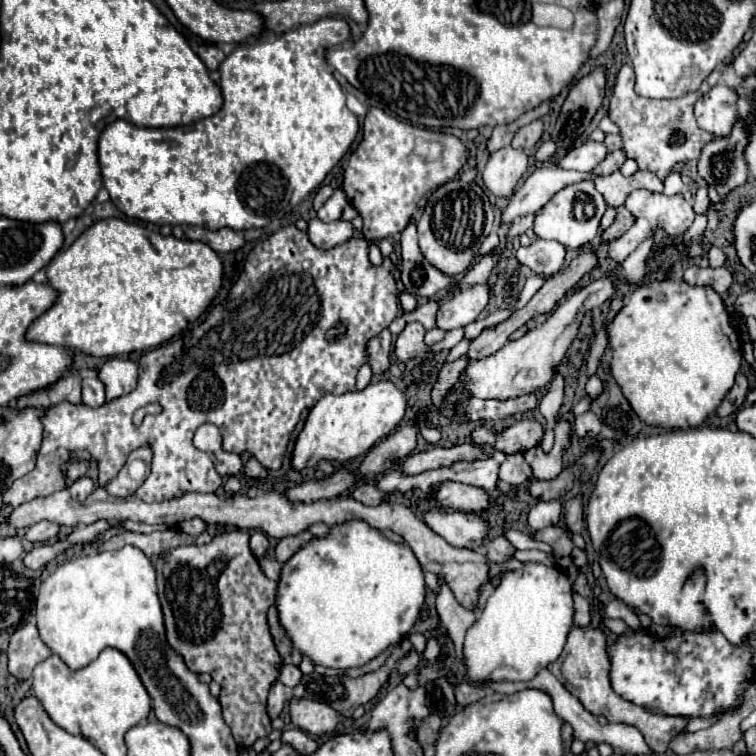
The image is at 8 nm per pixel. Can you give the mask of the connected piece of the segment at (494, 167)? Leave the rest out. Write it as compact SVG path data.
M511 146L501 148L491 154L483 170L483 182L491 194L509 198L527 166L527 154L523 150L515 150Z

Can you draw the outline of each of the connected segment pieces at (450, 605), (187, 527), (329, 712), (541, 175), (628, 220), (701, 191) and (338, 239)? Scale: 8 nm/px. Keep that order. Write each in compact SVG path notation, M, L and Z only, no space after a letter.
M439 578L441 584L441 592L437 596L437 614L441 620L441 626L445 628L447 636L453 640L455 644L455 652L459 656L459 660L465 664L465 656L463 656L463 642L465 642L465 630L469 630L469 626L473 626L473 622L477 622L477 616L463 608L453 592L449 590L449 586Z
M193 518L193 520L185 520L179 524L179 530L191 534L191 536L197 536L201 532L207 530L207 522L201 522L201 518Z
M291 698L289 714L291 714L291 722L297 728L315 736L331 734L341 720L341 714L337 714L337 710L333 710L331 706L307 698Z
M559 166L539 168L511 196L507 208L501 214L501 220L513 222L519 216L537 212L549 202L549 198L553 198L553 194L557 194L557 190L571 186L573 182L581 182L581 180L589 180L589 178L595 178L595 176L591 172L581 174L577 170L561 170Z
M619 206L617 208L617 220L613 222L613 226L603 230L601 242L609 244L613 238L619 238L621 234L625 234L625 230L629 230L629 226L633 226L633 214L629 214L629 210L625 210L625 206Z
M705 184L705 186L699 186L699 188L697 188L697 192L695 192L693 208L695 208L695 212L697 212L697 214L701 214L701 212L709 206L709 196L707 196L707 192L709 192L709 186L707 184Z
M313 218L309 220L309 238L311 242L317 246L317 248L333 248L333 246L339 246L343 242L347 242L351 236L353 236L355 228L351 222L347 220L335 220L335 222L323 222L319 218Z

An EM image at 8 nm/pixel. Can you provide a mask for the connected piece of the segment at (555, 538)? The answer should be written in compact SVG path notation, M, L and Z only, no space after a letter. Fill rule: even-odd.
M549 526L549 528L543 528L543 530L539 530L535 534L535 538L541 540L541 542L547 542L549 546L553 546L555 558L569 554L571 548L573 548L571 536L569 536L569 532L567 532L565 526Z

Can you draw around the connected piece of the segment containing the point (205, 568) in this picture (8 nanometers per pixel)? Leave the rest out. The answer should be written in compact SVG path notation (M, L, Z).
M245 532L219 534L211 544L205 546L173 548L159 556L155 568L169 646L183 656L191 672L209 672L213 676L213 680L221 686L219 702L223 704L223 718L229 724L235 742L241 748L253 746L257 738L263 738L271 732L267 694L271 684L277 680L279 668L283 664L267 626L267 610L275 602L277 582L269 580L261 572L257 558L249 550L249 536Z

